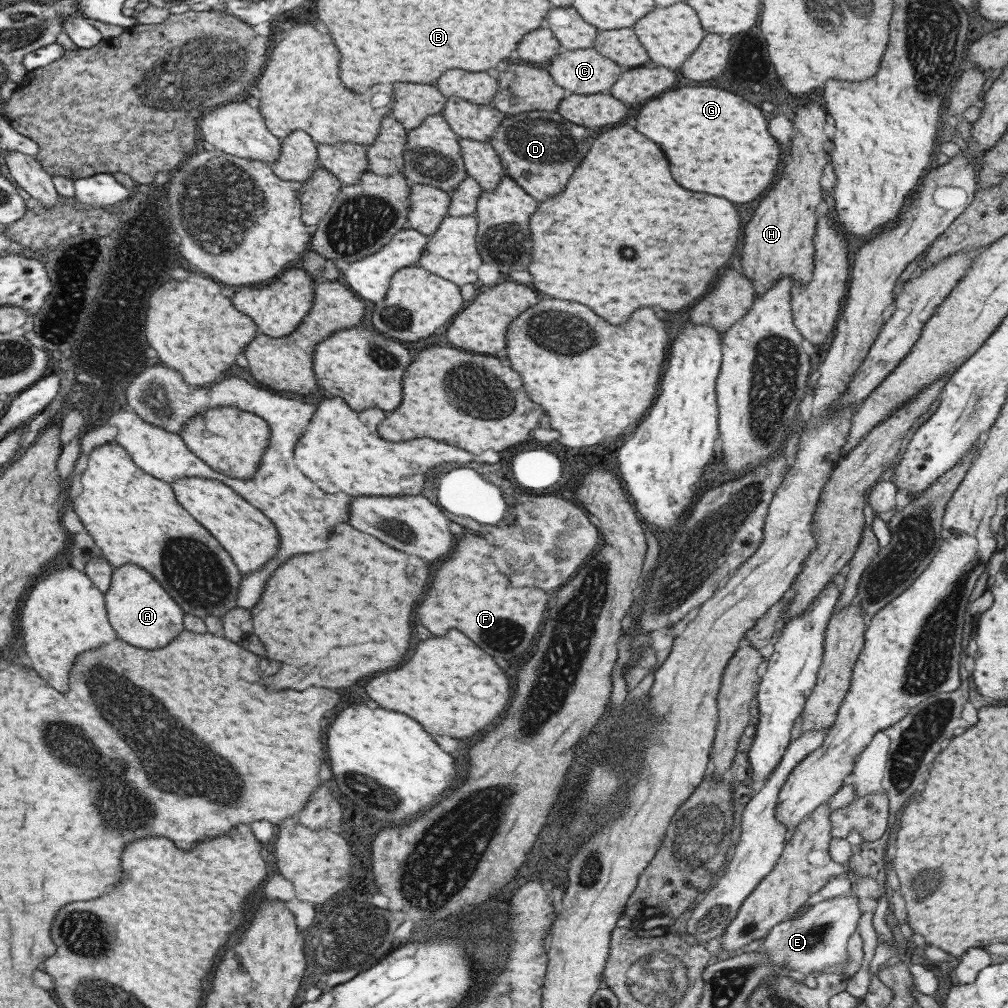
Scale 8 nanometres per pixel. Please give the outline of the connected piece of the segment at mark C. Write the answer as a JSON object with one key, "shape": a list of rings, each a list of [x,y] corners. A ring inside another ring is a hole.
{"shape":[[[593,46],[565,50],[552,57],[547,69],[568,94],[610,94],[612,85],[626,71],[616,61],[600,54]]]}

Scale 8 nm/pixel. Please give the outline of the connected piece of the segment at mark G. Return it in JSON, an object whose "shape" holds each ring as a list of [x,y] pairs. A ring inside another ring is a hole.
{"shape":[[[672,88],[666,94],[646,101],[640,112],[634,116],[636,130],[656,142],[664,154],[668,156],[670,170],[674,180],[692,190],[692,192],[706,192],[714,196],[724,196],[730,202],[750,202],[754,198],[760,198],[774,182],[774,176],[778,176],[778,164],[780,164],[780,148],[776,140],[768,134],[766,118],[762,112],[752,106],[750,102],[742,100],[740,96],[720,90],[720,88]]]}

